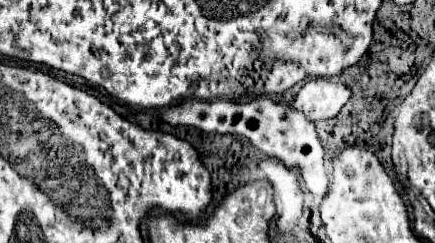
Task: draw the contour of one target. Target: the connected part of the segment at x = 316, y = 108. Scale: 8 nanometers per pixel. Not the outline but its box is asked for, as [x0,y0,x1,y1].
[294,78,350,122]

